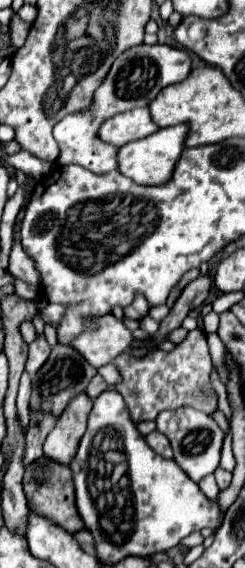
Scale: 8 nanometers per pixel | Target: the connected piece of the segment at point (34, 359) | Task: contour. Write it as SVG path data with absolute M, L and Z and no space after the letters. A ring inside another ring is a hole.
M37 334L35 340L29 344L29 356L27 356L27 364L25 364L25 372L29 372L31 376L45 364L45 360L49 358L51 346L45 340L45 334Z

